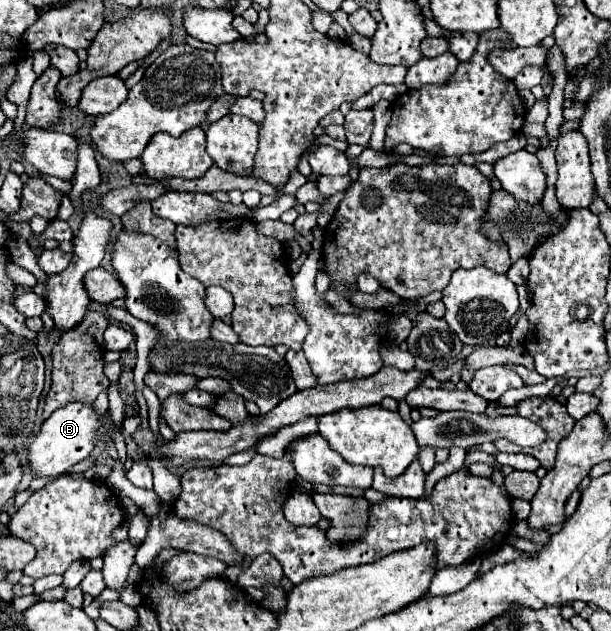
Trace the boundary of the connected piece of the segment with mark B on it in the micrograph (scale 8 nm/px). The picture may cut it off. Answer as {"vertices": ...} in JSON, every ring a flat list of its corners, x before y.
{"vertices":[[68,403,66,407,54,411,44,423,40,433,34,437,34,441,28,447,26,467,32,473,34,479,48,479,48,477,60,477,68,473,78,461,86,459,90,451,94,449,98,441,98,425,104,423,104,417,96,415,92,405,86,403]]}

